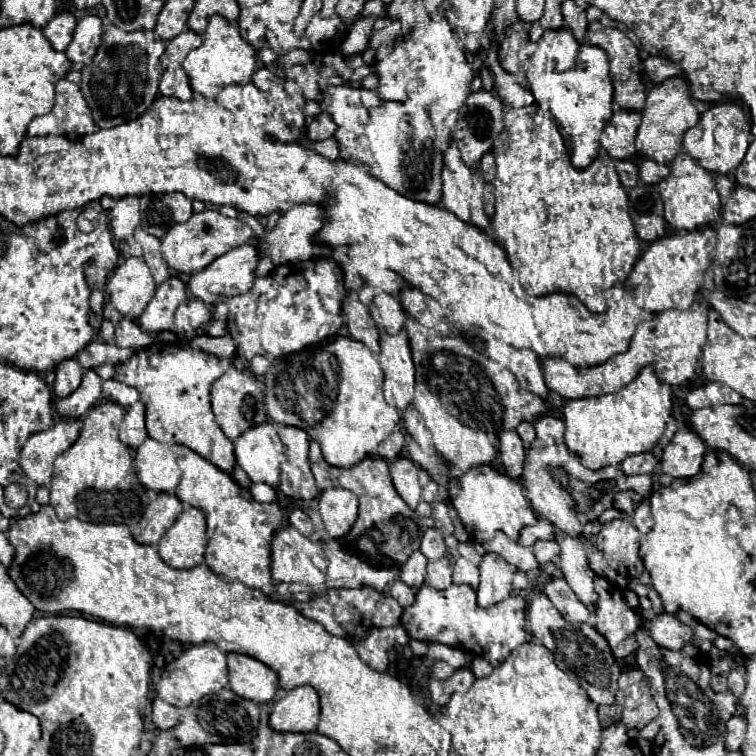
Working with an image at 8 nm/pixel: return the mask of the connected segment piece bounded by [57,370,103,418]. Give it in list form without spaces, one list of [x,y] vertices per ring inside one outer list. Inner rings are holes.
[[[87,370],[83,374],[81,386],[75,392],[71,392],[71,396],[57,400],[57,412],[65,418],[85,416],[101,396],[103,396],[101,378],[95,374],[95,370]]]

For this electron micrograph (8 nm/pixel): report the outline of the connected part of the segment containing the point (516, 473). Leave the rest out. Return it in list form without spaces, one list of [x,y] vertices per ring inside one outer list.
[[[505,430],[499,442],[499,458],[511,478],[521,478],[525,472],[525,446],[515,430]]]

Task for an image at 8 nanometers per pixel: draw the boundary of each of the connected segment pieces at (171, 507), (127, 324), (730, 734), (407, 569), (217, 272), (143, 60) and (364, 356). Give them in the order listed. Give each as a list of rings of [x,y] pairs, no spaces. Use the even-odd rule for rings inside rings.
[[[161,492],[147,506],[147,510],[139,522],[139,530],[133,532],[135,542],[157,544],[161,540],[163,532],[167,532],[167,528],[171,528],[171,524],[175,522],[175,516],[179,516],[179,512],[183,512],[181,500],[175,494]]]
[[[121,318],[115,322],[115,342],[121,348],[131,348],[131,350],[141,350],[153,342],[153,336],[149,332],[143,332],[137,322]]]
[[[733,716],[727,722],[727,734],[725,734],[725,746],[729,750],[739,750],[743,740],[745,740],[745,718],[741,716]]]
[[[413,552],[407,562],[403,564],[401,568],[401,574],[399,574],[399,580],[403,584],[407,584],[409,588],[419,588],[423,586],[423,576],[425,576],[425,564],[427,560],[421,556],[421,552]]]
[[[255,239],[235,248],[235,250],[225,252],[223,256],[213,260],[205,270],[191,276],[191,280],[187,284],[189,290],[193,292],[195,298],[199,298],[207,304],[217,304],[217,302],[225,302],[231,296],[247,294],[253,286],[253,280],[255,280],[255,264],[257,264],[255,256],[260,256],[259,250],[261,250],[260,241]]]
[[[107,26],[103,34],[103,46],[95,54],[91,66],[81,70],[79,92],[93,112],[93,120],[99,128],[113,128],[133,118],[139,118],[157,98],[159,58],[165,52],[165,42],[155,38],[153,32],[137,30],[123,32],[115,26]]]
[[[339,336],[333,342],[273,360],[265,384],[269,418],[275,424],[305,430],[319,442],[323,458],[331,466],[351,468],[371,456],[399,422],[397,410],[383,402],[383,372],[377,358],[353,338]]]

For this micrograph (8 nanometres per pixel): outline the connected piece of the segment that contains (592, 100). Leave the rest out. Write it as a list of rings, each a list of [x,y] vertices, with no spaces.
[[[567,28],[547,30],[537,42],[535,54],[529,58],[527,80],[535,102],[549,108],[549,114],[559,126],[563,138],[571,138],[565,140],[571,164],[575,168],[589,166],[597,158],[599,136],[613,114],[613,86],[607,54],[597,46],[579,44]]]

